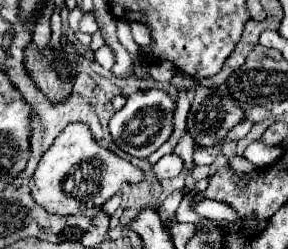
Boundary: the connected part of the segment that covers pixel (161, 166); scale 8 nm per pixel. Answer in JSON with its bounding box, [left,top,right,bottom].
[153,153,183,179]

